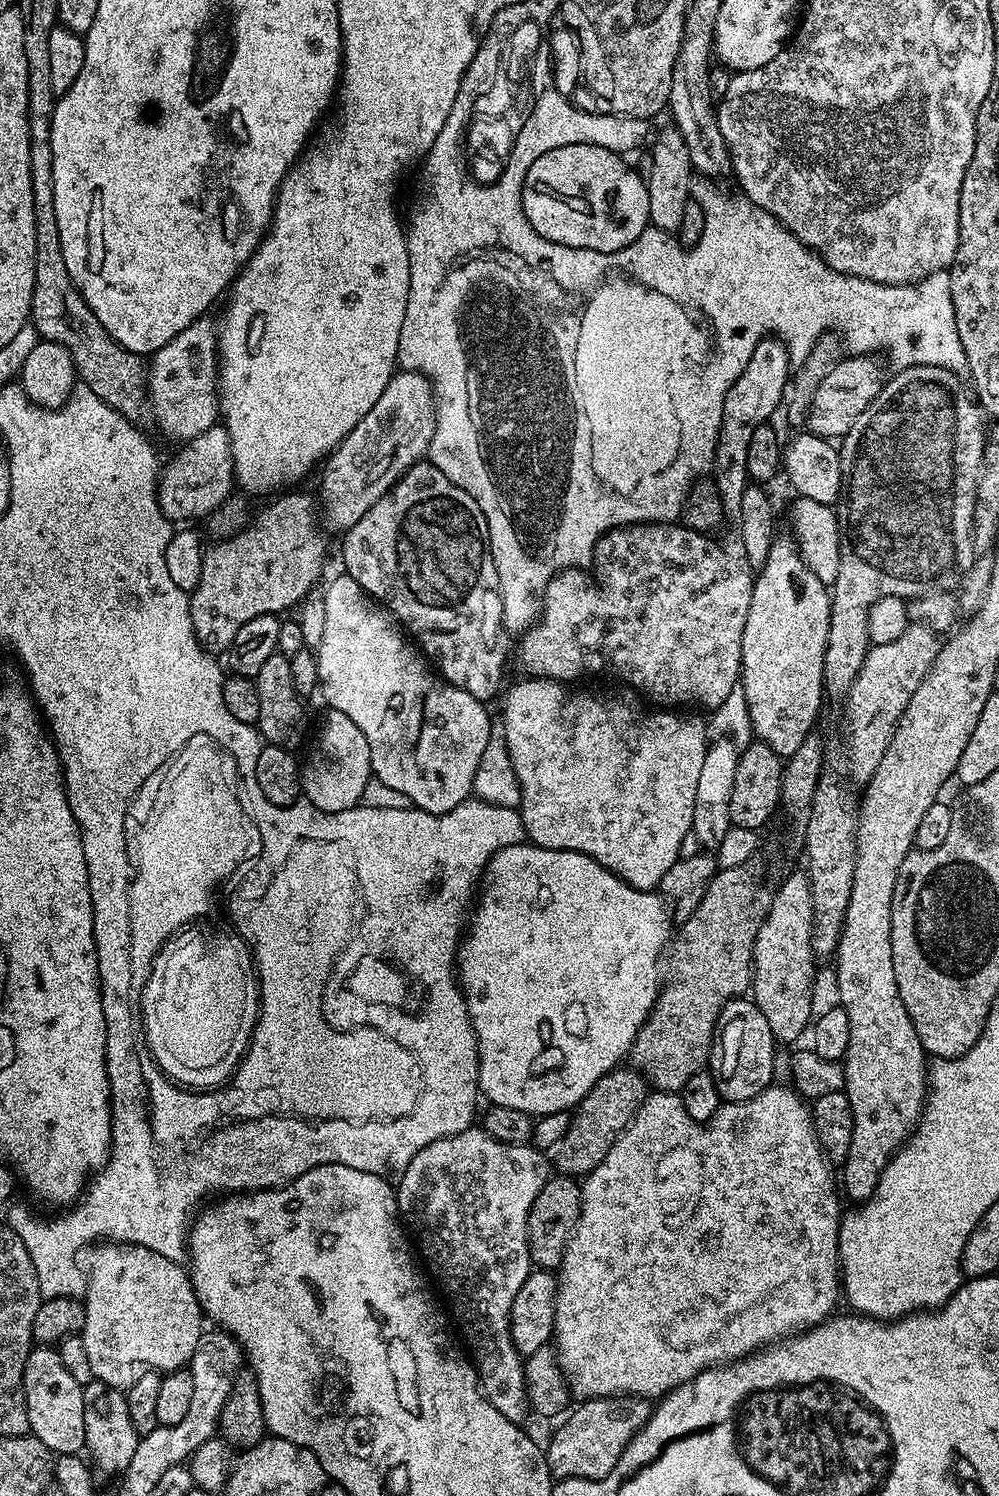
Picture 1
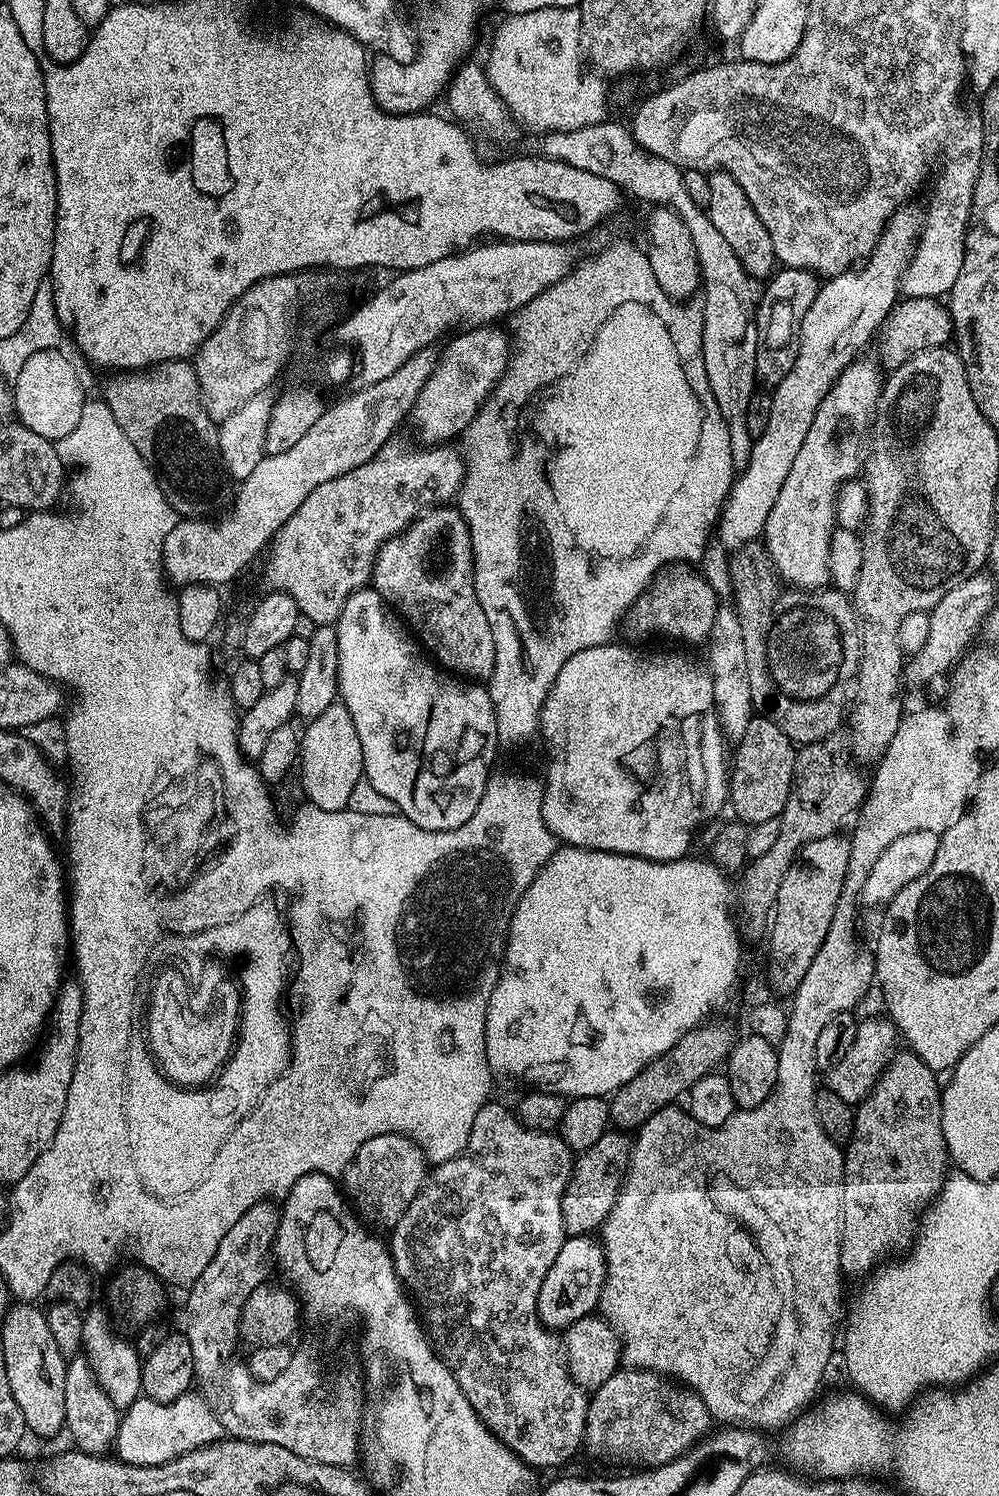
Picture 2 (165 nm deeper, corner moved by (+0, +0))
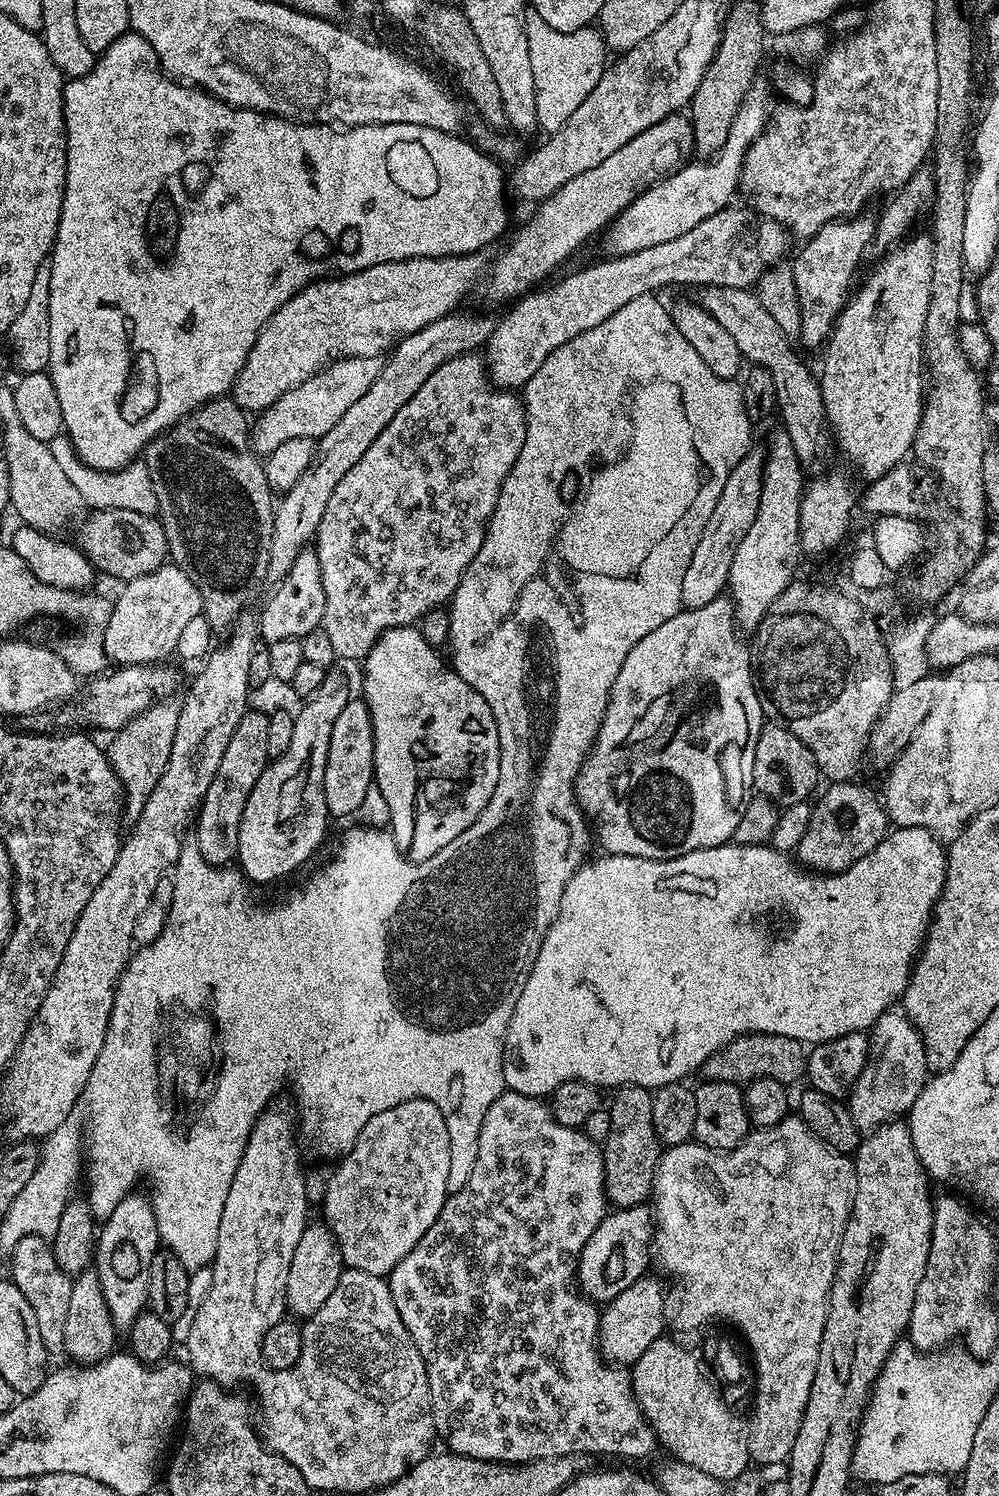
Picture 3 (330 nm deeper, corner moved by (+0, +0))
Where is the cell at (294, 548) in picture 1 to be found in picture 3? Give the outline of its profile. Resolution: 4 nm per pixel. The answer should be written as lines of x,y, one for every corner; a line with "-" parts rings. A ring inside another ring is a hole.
483,355
455,356
438,366
438,370
434,370
434,374
430,374
430,378
422,382
418,394
414,394
414,398
410,398
410,402
406,402
406,406
402,406
402,410
398,410
394,418
390,418
386,430
382,430
382,434
378,434
374,442
370,442
370,450
366,450
366,454
362,454
362,458
358,458
358,462
354,462
354,466
346,473
346,478
342,478
342,482
334,486
334,494
326,506
326,514
322,514
322,522
314,537
314,551
318,566
322,568
322,590
326,590
323,626
340,660
363,661
383,632
391,628
415,625
423,621
427,612
439,609
451,601
466,566
470,566
474,554
478,554
482,546
488,529
488,519
494,514
498,494
502,490
502,482
508,477
518,454
522,454
522,442
526,442
527,421
523,399
515,391
498,388
490,383

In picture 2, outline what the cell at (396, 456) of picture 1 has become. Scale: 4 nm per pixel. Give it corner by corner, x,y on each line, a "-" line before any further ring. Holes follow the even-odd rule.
472,326
456,334
461,336
453,335
447,341
448,346
444,352
442,350
442,355
437,359
430,378
426,378
426,386
422,386
410,413
410,424
416,427
416,432
424,439
421,441
425,445
440,446
445,442
455,441
452,440
455,436
457,439
463,434
478,414
480,407
486,402
488,395
492,393
492,389
507,372
510,359
510,336
505,329
503,332
496,327
500,326

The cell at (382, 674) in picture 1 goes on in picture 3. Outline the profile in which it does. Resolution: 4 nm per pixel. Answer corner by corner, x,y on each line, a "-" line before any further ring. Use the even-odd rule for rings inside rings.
405,626
402,628
391,628
386,630
378,638
378,642
374,642
374,646
368,651
367,656
362,661
364,667
364,693
362,699
370,710
370,718
372,719
372,729
374,730
374,788
384,799
384,804
388,807
388,820
392,840
398,846
398,850
405,853
409,860
416,864
422,863
426,858
434,858
434,854
438,854
438,850
442,850
442,846
450,846
450,842
454,842
454,838
458,838
458,834
462,834
462,830
470,827
478,818
478,814
482,814
482,810
486,810
486,802
490,802
490,798
494,794
494,790
498,786
498,774
500,773
500,739
498,738
498,726
494,722
494,714
490,710
490,706
486,702
486,698
482,698
482,694
478,694
478,690
474,690
474,686
470,686
466,681
456,673
439,656
437,649
424,637
423,631
416,626

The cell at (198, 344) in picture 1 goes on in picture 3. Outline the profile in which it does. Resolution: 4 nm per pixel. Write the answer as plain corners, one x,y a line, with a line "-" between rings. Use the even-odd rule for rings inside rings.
473,254
471,256
439,256
438,258
426,258
423,256
422,258
414,258
413,260
395,260
389,264
375,264
369,268
362,269
361,272
340,274
335,278
321,278
313,283
307,284
301,292
290,297
287,302
268,319
266,326
262,326
262,330
258,334
258,338
254,342
254,346
250,350
246,362
242,366
242,370
236,375
236,381
232,384
230,393
231,399
235,400
236,405
244,409
245,413
259,414
263,412
264,409
269,408
274,402
278,402
278,398
282,398
282,394
286,394
286,390
290,390
294,386
306,382
306,378
310,378
315,372
319,372
325,364
331,361
339,360
346,356
380,356
381,354
387,353
389,349
393,347
394,342
410,335
412,332
417,332
426,326
430,326
430,322
447,316
459,305
456,303
467,294
468,287
470,287
476,279
479,281
482,273
485,271
486,260
484,264
482,257
483,255

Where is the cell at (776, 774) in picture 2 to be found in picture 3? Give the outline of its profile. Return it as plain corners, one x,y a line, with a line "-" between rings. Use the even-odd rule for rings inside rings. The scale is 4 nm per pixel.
765,723
754,750
752,788
759,795
770,797
781,809
786,809
794,803
807,801
817,791
816,783
821,780
818,762
814,762
814,754
810,754
807,746
780,724

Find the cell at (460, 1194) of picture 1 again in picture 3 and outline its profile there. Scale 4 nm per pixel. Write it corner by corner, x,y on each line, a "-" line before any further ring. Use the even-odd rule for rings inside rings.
505,1090
494,1102
494,1106
490,1106
490,1110
486,1110
486,1118
482,1118
482,1130
478,1134
478,1162
474,1162
474,1170
470,1170
470,1178
466,1178
466,1186
462,1186
458,1191
449,1195
448,1201
444,1203
442,1210
438,1214
438,1218
434,1222
434,1226
430,1226
430,1230
426,1230
426,1234
418,1242
418,1246
414,1246
414,1250
410,1250
410,1254
406,1254
406,1258
402,1258
402,1262
398,1262
398,1266
394,1266
394,1270
389,1272
386,1277
390,1294
393,1295
394,1306
397,1307
398,1314
401,1315
402,1322
405,1323
410,1338
413,1339
414,1345
421,1352
421,1356
425,1360
426,1374
429,1376
434,1426
436,1427
437,1437
439,1437
441,1441
444,1439
443,1447
447,1449
447,1451
458,1456
469,1456
475,1460
490,1460
502,1464
520,1466
530,1460
558,1460
561,1456
584,1456
585,1454
589,1454
588,1452
593,1452
596,1456
630,1456
634,1460
644,1460
655,1448
658,1448
658,1441
654,1430
648,1425
647,1420
644,1419
644,1415
640,1413
640,1408
636,1404
636,1399
632,1393
631,1375
629,1375
623,1367
613,1366
605,1362
598,1351
600,1312
598,1311
597,1305
581,1295
574,1287
576,1263
580,1260
582,1246
586,1246
590,1234
594,1234
594,1230
598,1230
598,1226
604,1220
605,1215
604,1153
601,1145
597,1143
597,1141
591,1140
591,1138
579,1128
562,1126
562,1122
554,1119
551,1107
549,1107
543,1099

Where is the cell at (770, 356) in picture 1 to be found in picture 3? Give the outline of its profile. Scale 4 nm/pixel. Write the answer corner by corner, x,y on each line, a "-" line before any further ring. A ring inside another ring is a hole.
857,214
843,220
831,220
829,224
822,226
822,230
801,243
804,245
801,246
800,253
790,260
794,286
797,287
798,306
801,308
800,344
812,348
819,340
821,343
828,338
853,287
852,275
859,270
864,251
868,244
870,248
875,239
876,220
868,217
868,214

